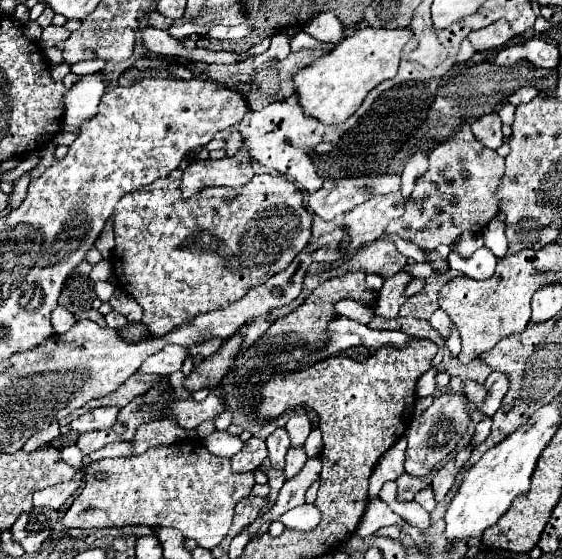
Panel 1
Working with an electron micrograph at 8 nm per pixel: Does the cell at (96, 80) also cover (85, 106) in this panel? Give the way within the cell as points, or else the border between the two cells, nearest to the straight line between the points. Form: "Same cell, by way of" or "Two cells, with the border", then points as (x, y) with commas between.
Same cell, by way of (86, 93)

